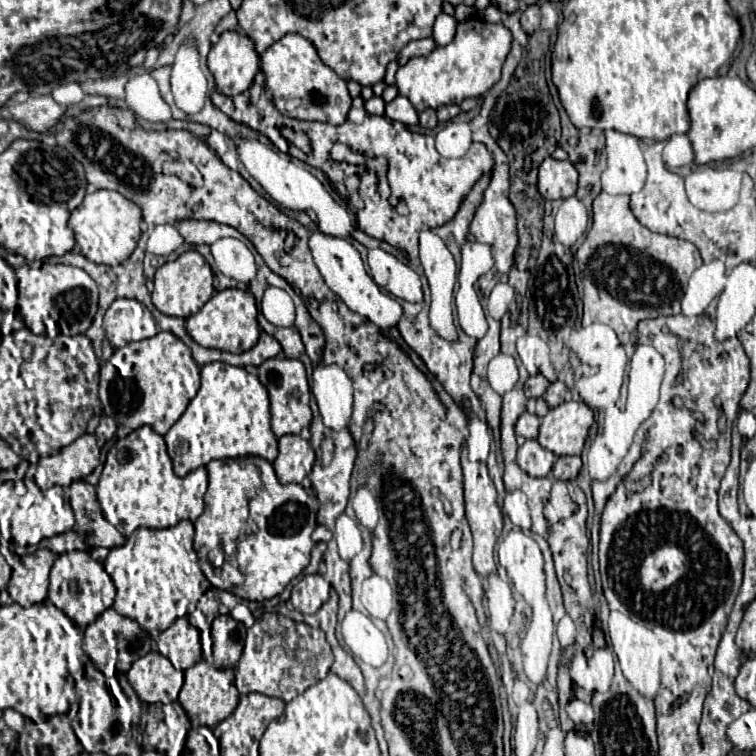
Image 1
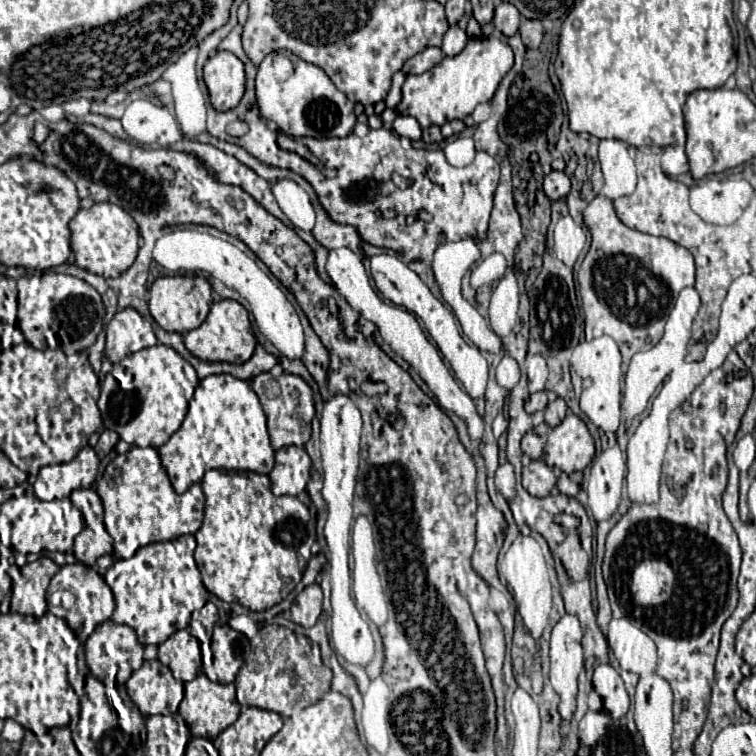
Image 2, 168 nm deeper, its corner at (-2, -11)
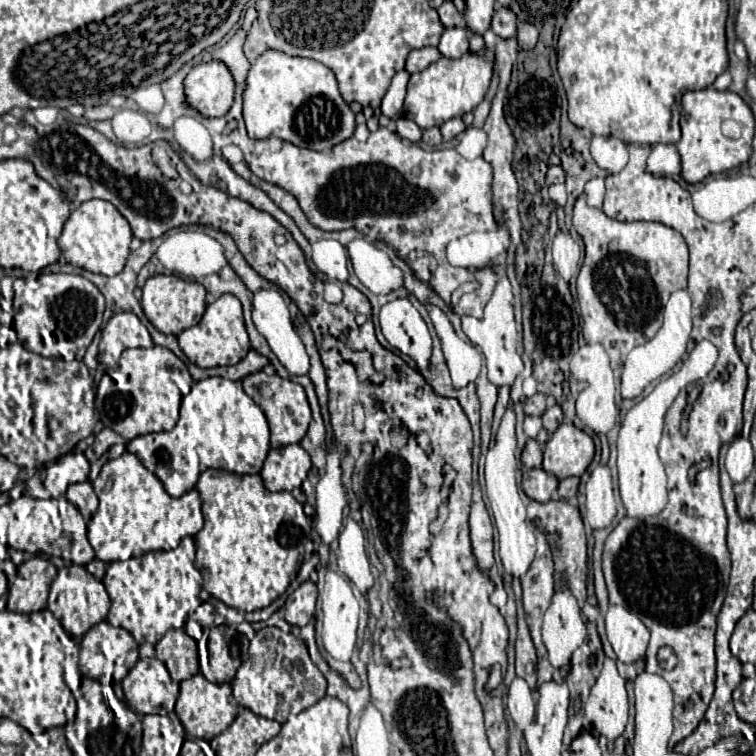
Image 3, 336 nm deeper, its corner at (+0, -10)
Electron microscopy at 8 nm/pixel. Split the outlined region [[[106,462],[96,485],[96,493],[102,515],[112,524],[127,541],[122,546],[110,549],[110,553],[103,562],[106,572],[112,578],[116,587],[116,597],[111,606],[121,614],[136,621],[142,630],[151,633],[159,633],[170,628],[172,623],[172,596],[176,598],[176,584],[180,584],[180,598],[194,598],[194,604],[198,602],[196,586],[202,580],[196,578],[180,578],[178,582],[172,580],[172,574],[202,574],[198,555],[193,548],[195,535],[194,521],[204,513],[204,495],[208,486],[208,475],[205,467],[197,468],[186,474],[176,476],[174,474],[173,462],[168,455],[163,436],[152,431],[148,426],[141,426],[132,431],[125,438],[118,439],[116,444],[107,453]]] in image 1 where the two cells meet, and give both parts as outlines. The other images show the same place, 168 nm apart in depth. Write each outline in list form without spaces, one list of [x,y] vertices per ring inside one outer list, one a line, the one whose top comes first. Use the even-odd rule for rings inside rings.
[[[141,426],[138,429],[132,429],[128,436],[118,439],[107,455],[100,481],[96,485],[97,499],[104,518],[127,539],[137,529],[169,528],[183,520],[194,523],[204,513],[204,495],[208,486],[206,468],[197,468],[183,477],[176,476],[164,438],[152,431],[152,428]]]
[[[189,520],[178,522],[169,528],[148,529],[140,528],[128,537],[125,544],[110,549],[110,553],[103,562],[106,572],[112,578],[116,587],[116,597],[111,606],[121,614],[136,621],[142,630],[159,633],[170,628],[172,623],[172,596],[176,598],[176,584],[180,584],[180,598],[194,598],[198,602],[196,586],[202,580],[196,578],[180,578],[178,582],[172,580],[172,574],[202,574],[198,555],[193,548],[195,528]]]

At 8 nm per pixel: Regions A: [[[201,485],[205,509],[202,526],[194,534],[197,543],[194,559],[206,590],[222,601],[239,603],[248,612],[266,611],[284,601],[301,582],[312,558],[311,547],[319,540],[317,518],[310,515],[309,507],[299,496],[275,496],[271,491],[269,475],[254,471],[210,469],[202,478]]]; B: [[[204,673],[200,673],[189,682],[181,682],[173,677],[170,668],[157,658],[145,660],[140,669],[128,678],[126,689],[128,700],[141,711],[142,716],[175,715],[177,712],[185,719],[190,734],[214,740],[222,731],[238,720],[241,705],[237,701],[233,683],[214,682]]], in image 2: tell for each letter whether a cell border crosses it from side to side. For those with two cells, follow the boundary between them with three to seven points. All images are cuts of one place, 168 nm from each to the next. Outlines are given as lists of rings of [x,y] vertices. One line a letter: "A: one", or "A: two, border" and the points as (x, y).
A: one
B: two, border (184, 682), (183, 697), (177, 711)

